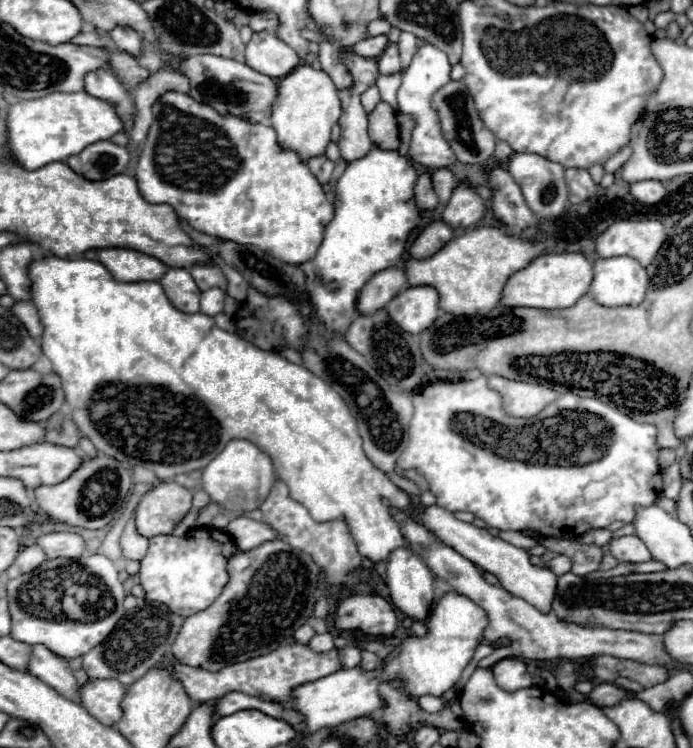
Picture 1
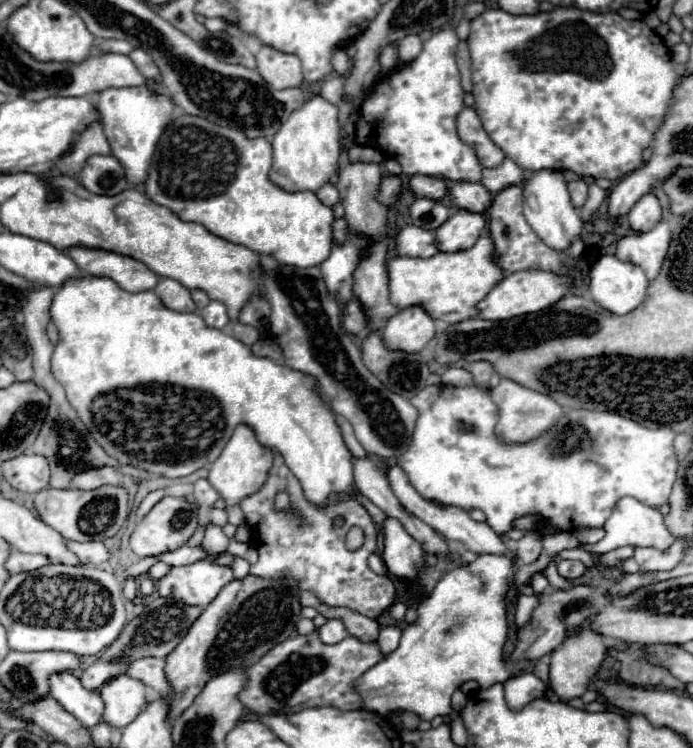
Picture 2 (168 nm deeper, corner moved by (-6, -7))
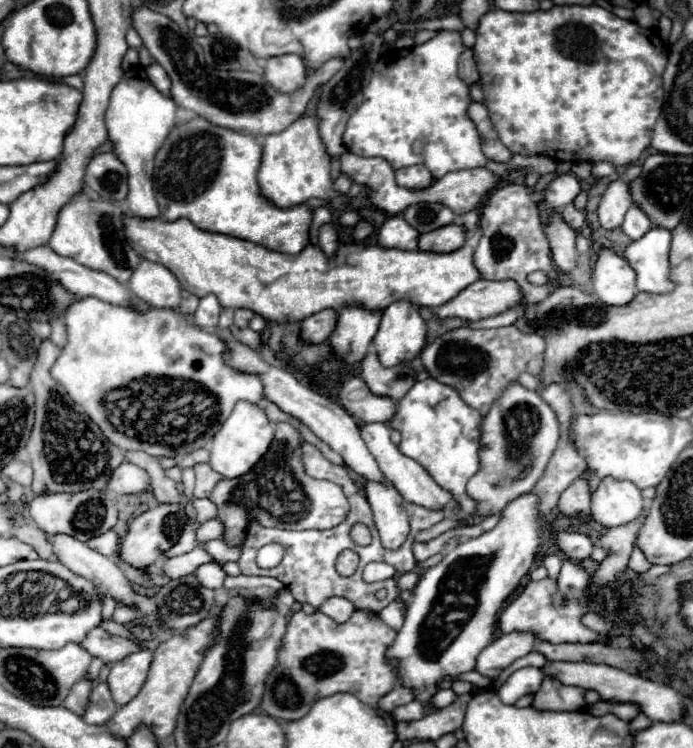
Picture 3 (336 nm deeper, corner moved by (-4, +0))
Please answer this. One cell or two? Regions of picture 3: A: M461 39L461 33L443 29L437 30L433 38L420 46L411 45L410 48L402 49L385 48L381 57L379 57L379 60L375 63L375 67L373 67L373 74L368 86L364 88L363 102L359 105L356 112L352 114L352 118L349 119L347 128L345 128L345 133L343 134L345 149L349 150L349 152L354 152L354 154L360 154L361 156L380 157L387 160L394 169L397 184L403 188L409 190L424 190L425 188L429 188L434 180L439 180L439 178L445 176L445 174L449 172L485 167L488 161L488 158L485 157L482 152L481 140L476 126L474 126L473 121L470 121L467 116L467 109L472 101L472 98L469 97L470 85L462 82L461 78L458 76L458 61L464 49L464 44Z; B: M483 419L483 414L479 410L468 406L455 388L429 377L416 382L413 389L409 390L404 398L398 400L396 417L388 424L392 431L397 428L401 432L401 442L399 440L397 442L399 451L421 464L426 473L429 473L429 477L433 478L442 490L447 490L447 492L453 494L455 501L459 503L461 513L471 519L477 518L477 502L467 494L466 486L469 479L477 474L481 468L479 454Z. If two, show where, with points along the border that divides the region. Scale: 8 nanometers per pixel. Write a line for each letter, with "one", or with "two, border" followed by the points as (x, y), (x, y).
A: two, border (394, 170), (407, 165), (421, 164), (426, 167), (434, 179)
B: one

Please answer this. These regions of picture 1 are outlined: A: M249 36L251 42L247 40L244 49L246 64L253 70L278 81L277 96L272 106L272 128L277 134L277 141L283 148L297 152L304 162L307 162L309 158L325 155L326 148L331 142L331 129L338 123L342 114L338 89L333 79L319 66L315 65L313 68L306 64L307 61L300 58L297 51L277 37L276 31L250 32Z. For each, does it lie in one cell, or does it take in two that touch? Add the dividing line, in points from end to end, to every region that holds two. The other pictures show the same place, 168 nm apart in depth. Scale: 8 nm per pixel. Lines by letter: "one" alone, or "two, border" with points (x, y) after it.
A: two, border (303, 61), (290, 72), (278, 81)

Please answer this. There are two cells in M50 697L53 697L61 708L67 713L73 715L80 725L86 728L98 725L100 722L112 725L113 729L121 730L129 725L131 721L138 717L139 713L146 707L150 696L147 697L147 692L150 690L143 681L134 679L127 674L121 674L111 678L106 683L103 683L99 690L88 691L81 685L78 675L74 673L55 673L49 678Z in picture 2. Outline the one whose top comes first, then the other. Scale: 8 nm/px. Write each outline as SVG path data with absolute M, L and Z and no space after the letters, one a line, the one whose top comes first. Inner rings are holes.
M55 673L49 678L50 697L86 728L102 722L104 702L98 690L88 691L74 673Z
M121 674L103 683L98 690L104 702L102 722L112 725L113 729L121 730L138 717L146 707L150 690L143 681Z

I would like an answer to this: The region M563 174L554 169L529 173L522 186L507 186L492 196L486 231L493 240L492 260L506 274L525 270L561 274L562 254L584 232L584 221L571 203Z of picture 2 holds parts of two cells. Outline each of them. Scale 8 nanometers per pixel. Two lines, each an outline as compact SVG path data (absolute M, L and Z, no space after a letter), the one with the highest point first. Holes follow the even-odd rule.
M543 169L536 173L529 173L522 184L524 191L523 213L528 225L535 230L535 234L554 251L566 254L571 243L581 237L584 232L584 221L579 211L571 203L567 190L567 182L562 171Z
M511 185L492 196L492 203L487 210L487 233L493 240L492 260L505 271L506 274L525 270L541 270L561 274L562 253L554 251L543 244L535 230L527 221L523 213L524 191L522 186Z

